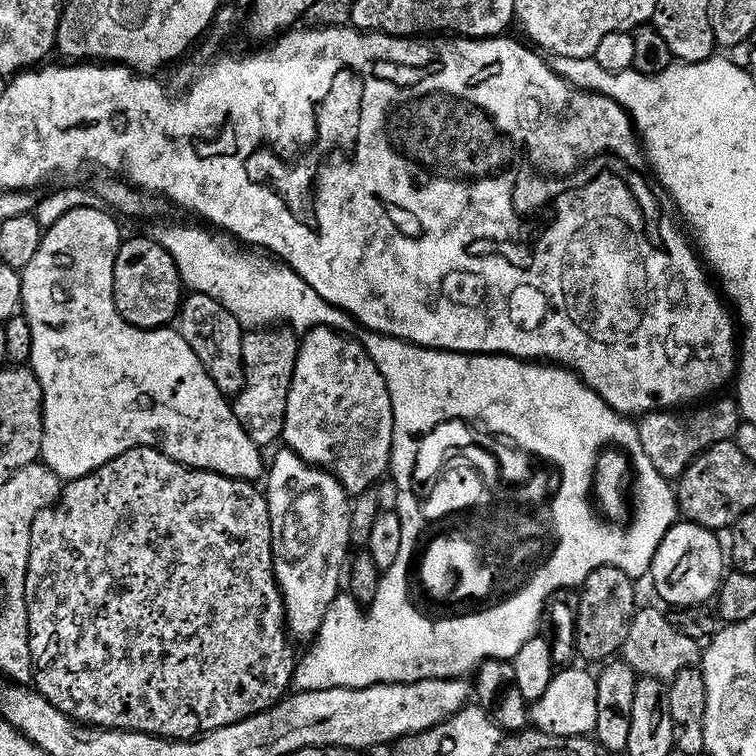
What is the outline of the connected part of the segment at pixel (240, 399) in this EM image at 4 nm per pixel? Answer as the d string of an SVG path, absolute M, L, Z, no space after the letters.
M273 326L245 331L242 342L244 385L234 397L232 409L242 430L250 434L256 447L261 450L268 450L275 440L277 443L284 435L286 398L299 353L300 340L291 327Z

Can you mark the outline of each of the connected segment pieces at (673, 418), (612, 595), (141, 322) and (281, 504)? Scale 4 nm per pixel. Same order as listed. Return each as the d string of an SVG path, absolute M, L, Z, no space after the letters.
M732 398L716 399L697 403L683 410L650 412L646 416L639 417L636 429L642 442L642 450L646 450L646 458L650 458L654 470L658 470L658 474L662 474L670 482L679 481L689 465L703 452L710 450L710 446L737 439L736 431L742 428L739 404Z
M599 568L588 575L579 589L576 605L576 650L581 657L604 662L623 649L632 617L638 611L636 588L632 584L633 577L617 568Z
M140 236L121 243L114 266L114 306L127 324L147 332L169 327L179 317L185 296L174 258L156 239Z
M280 450L273 460L271 457L267 480L272 565L284 595L286 628L297 641L311 641L320 633L326 610L342 592L342 573L350 556L348 548L353 547L350 497L331 472L308 464L287 450Z

